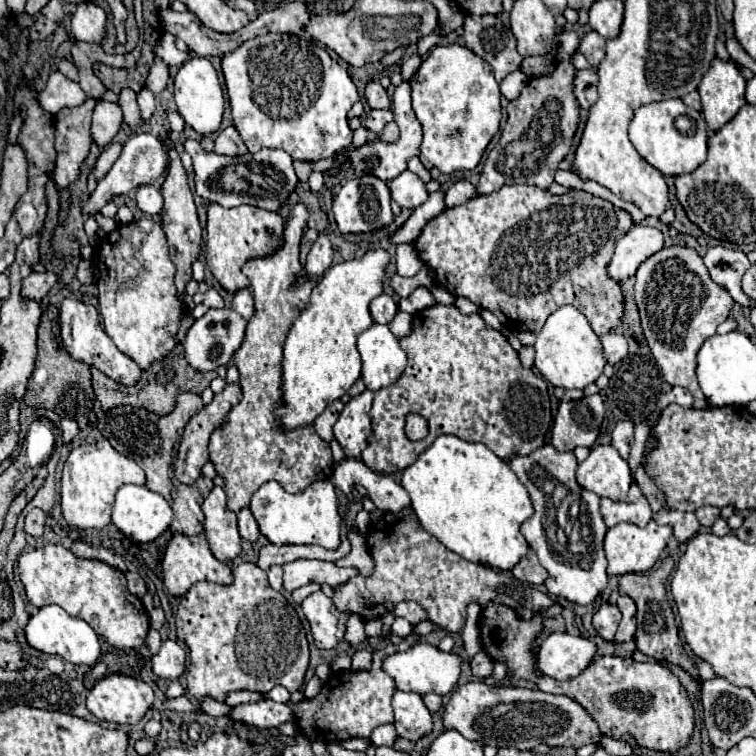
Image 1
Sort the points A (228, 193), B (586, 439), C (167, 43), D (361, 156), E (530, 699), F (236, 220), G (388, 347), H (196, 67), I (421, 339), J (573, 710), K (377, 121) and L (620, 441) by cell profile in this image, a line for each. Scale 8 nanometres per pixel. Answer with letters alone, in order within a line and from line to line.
A
B
C
D
E J
F
G
H
I
K
L

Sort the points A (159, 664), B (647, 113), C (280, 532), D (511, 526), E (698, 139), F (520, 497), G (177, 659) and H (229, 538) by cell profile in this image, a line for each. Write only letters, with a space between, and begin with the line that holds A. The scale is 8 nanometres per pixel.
A G
B E
C
D F
H

